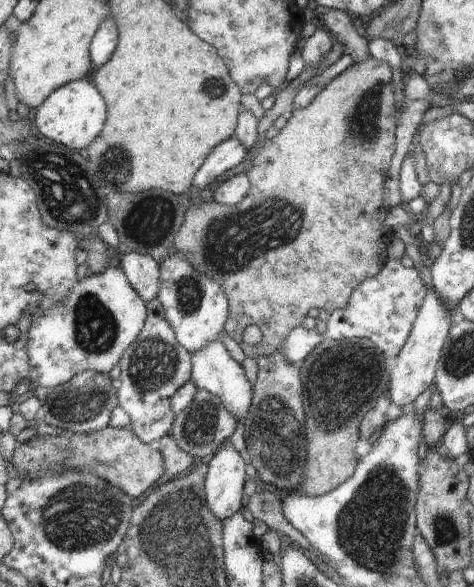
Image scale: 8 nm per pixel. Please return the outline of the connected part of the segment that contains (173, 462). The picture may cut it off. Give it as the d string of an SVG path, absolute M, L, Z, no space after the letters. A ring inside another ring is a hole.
M171 434L154 440L150 445L151 448L158 450L162 454L164 473L167 474L167 476L181 476L189 471L191 466L196 462L192 456L189 456L189 454L183 452L183 450L177 446Z

